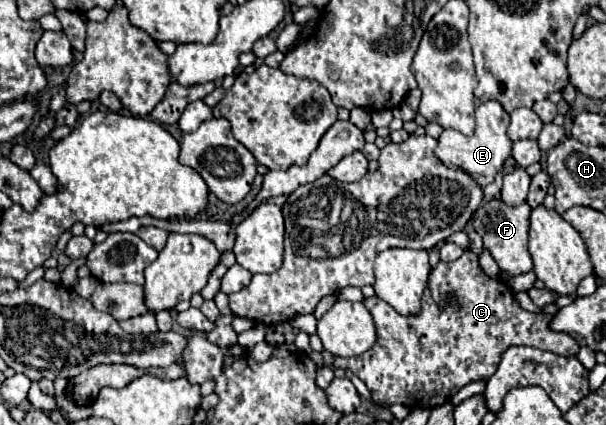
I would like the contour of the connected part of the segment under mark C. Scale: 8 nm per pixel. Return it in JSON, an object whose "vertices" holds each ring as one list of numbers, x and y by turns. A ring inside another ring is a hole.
{"vertices":[[465,251,457,261,443,263,435,269,431,269,427,289,421,295,421,313,419,315,399,315,389,303,381,301,377,295,363,299,363,305,373,315,373,323,377,329,377,341,375,345,357,355,357,357,334,357,333,366,343,370,349,370,355,377,359,377,369,393,371,403,379,407,391,407,395,403,401,403,409,409,433,409,443,403,447,403,461,387,465,387,471,381,489,379,501,361,501,355,511,345,531,345,537,349,545,349,557,355,577,355,579,345,571,335,561,331,551,331,551,315,547,313,529,313,525,311,511,291,509,285,505,285,499,279,491,279,483,273,479,267,479,257,473,251]]}

